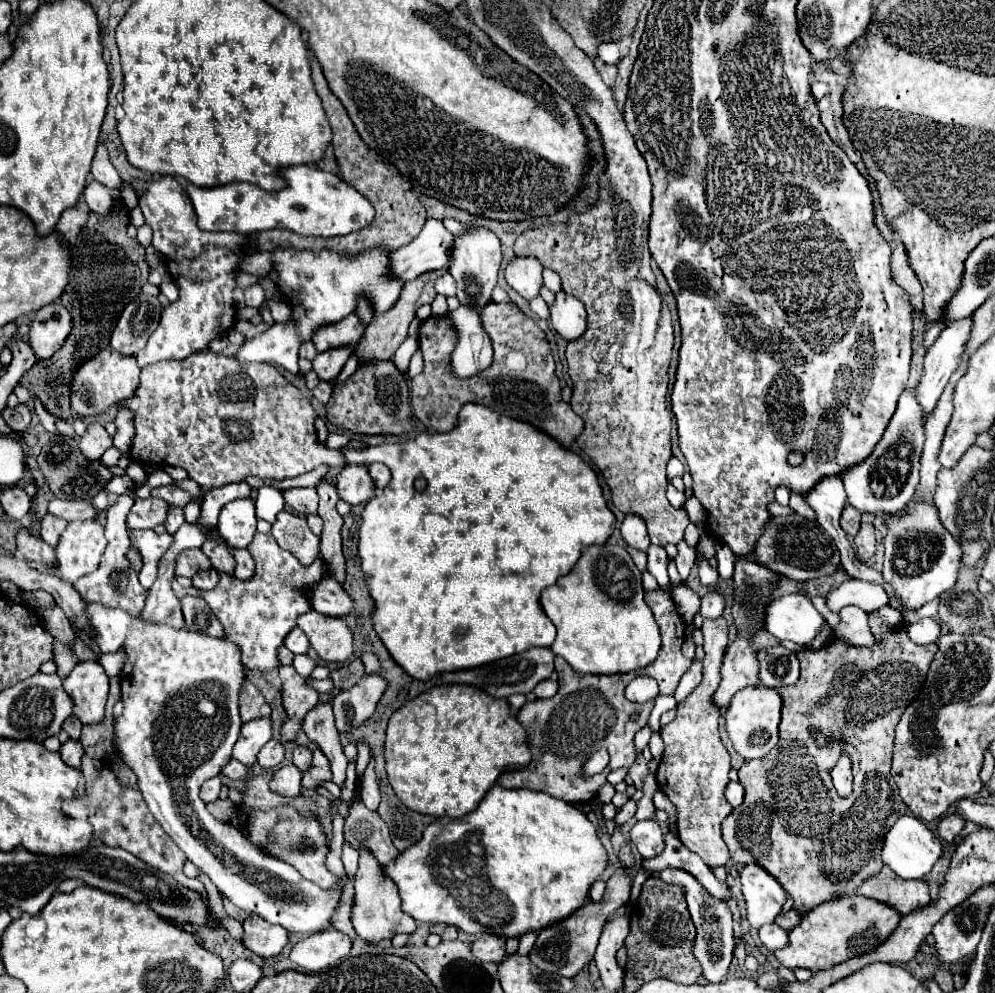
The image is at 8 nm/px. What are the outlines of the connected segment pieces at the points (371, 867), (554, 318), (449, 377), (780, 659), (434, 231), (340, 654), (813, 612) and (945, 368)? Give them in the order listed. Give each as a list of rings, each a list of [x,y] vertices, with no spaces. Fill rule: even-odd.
[[[360,854],[360,866],[354,876],[354,886],[356,886],[356,904],[352,908],[352,926],[358,936],[362,936],[366,942],[370,940],[390,940],[396,934],[414,934],[416,924],[414,918],[408,918],[400,910],[400,896],[396,892],[396,886],[384,878],[382,866],[372,858],[372,854]]]
[[[564,292],[556,294],[556,302],[550,308],[550,322],[566,342],[580,338],[586,332],[586,318],[586,308],[578,298]]]
[[[486,304],[480,310],[480,322],[492,340],[494,360],[490,368],[470,378],[454,378],[450,368],[450,354],[456,340],[450,316],[430,316],[420,324],[418,346],[424,354],[424,370],[416,378],[410,378],[412,410],[416,418],[432,432],[450,432],[458,422],[460,408],[474,402],[502,416],[532,424],[564,448],[570,448],[570,444],[582,434],[584,422],[560,396],[560,382],[554,374],[554,358],[546,334],[530,316],[510,304]]]
[[[772,646],[768,650],[760,648],[756,652],[760,664],[760,684],[766,688],[790,686],[798,680],[798,658],[796,652]]]
[[[428,218],[422,232],[410,244],[390,254],[392,278],[410,282],[424,272],[448,268],[448,246],[452,238],[440,220]]]
[[[314,610],[298,618],[298,628],[308,636],[312,648],[324,662],[346,662],[352,656],[352,632],[344,620],[316,614]]]
[[[804,594],[774,598],[764,610],[764,630],[778,640],[806,644],[824,624],[826,620]]]
[[[964,318],[958,322],[948,324],[948,330],[940,334],[940,338],[932,344],[924,358],[924,370],[918,384],[918,398],[924,406],[926,414],[930,414],[948,384],[952,372],[958,370],[962,352],[966,348],[966,342],[970,340],[972,332],[972,318]]]

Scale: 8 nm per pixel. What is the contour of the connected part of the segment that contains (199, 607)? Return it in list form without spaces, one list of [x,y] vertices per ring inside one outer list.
[[[184,596],[182,598],[182,612],[184,612],[184,620],[186,620],[186,628],[188,630],[196,630],[200,634],[208,634],[208,636],[224,636],[224,628],[218,622],[216,614],[210,610],[210,606],[198,598],[198,596]]]

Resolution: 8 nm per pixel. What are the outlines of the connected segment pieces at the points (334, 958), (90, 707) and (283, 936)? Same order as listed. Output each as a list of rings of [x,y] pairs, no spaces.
[[[326,928],[294,944],[290,952],[290,960],[298,964],[304,972],[318,974],[318,972],[326,972],[328,968],[344,960],[350,954],[350,948],[352,948],[352,940],[344,932],[336,928]]]
[[[78,662],[62,682],[64,690],[76,702],[74,716],[80,718],[80,722],[100,722],[100,718],[104,718],[104,706],[108,698],[108,676],[100,662]]]
[[[250,916],[242,922],[244,926],[244,948],[260,958],[276,958],[288,942],[288,932],[282,926],[264,922],[260,916]]]

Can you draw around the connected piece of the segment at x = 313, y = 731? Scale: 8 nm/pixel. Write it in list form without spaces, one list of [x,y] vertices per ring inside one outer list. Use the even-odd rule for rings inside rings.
[[[318,702],[304,718],[304,732],[310,742],[314,742],[330,760],[334,782],[338,786],[346,780],[346,756],[338,738],[338,732],[334,728],[334,714],[330,702]]]

